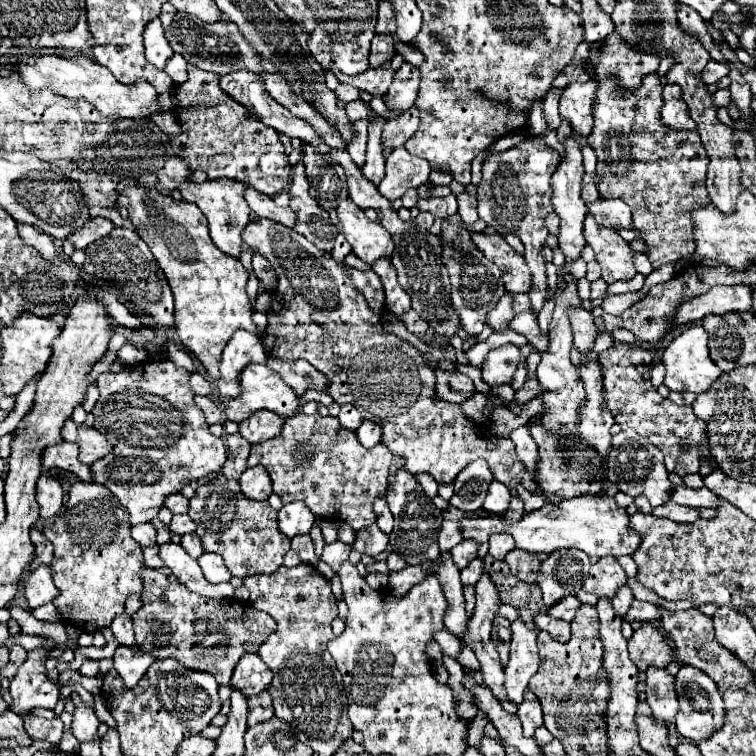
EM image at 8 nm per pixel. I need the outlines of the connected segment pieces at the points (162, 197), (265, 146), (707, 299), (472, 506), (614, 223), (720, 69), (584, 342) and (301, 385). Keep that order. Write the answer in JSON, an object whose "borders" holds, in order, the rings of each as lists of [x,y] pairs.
{"borders":[[[[136,186],[136,190],[118,194],[114,208],[128,208],[130,222],[164,270],[176,300],[176,330],[182,344],[202,362],[212,378],[218,378],[220,354],[230,336],[238,328],[256,332],[252,322],[254,308],[244,290],[248,280],[246,268],[238,258],[226,256],[214,246],[208,234],[208,222],[196,204],[186,200],[176,202],[156,188]]],[[[188,64],[188,80],[174,86],[176,106],[172,114],[180,126],[180,134],[170,136],[176,156],[190,162],[192,170],[204,170],[210,180],[232,178],[254,186],[258,192],[274,196],[288,188],[292,166],[274,128],[266,128],[244,104],[238,104],[218,86],[220,76]]],[[[742,284],[714,286],[706,294],[682,304],[676,312],[674,326],[702,320],[708,314],[728,314],[740,310],[752,310],[752,288]]],[[[484,460],[468,464],[454,480],[454,496],[450,498],[450,504],[464,512],[476,512],[484,502],[490,482],[492,472]]],[[[600,198],[588,204],[588,210],[594,214],[600,226],[614,230],[622,230],[622,228],[630,230],[630,222],[632,222],[630,208],[620,198]]],[[[710,60],[710,62],[706,64],[706,68],[702,70],[702,82],[704,82],[704,84],[714,84],[714,82],[718,82],[720,78],[724,78],[726,74],[728,74],[728,66],[726,66],[726,64]]],[[[576,308],[574,312],[570,312],[570,326],[574,332],[574,348],[578,348],[580,352],[590,350],[596,338],[596,326],[592,314],[586,312],[584,308]]],[[[268,358],[266,364],[272,370],[278,370],[282,380],[286,384],[290,384],[294,388],[294,392],[298,392],[298,398],[302,398],[308,390],[326,392],[328,378],[306,360],[298,359],[286,362],[286,360],[278,360],[278,358]]]]}

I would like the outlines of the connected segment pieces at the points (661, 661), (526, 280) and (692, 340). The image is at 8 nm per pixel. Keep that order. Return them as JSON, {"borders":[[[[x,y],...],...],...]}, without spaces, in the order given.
{"borders":[[[[644,624],[642,628],[638,628],[632,634],[632,638],[628,640],[628,652],[630,652],[630,658],[634,660],[638,672],[646,672],[648,666],[664,668],[674,658],[674,652],[672,652],[668,640],[652,624],[648,624],[648,626]]],[[[474,232],[472,240],[480,248],[480,252],[502,270],[502,282],[508,292],[516,294],[530,290],[532,276],[526,268],[526,262],[506,244],[502,236],[484,236],[480,232]]],[[[694,324],[690,328],[686,328],[682,334],[678,334],[668,344],[668,348],[662,354],[662,364],[666,368],[666,376],[664,376],[666,388],[676,390],[676,392],[688,390],[688,392],[694,392],[694,394],[706,392],[710,388],[710,384],[722,374],[722,370],[712,362],[706,342],[708,342],[708,332],[700,324]]]]}

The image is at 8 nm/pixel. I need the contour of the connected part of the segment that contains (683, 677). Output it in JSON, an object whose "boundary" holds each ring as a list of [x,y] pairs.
{"boundary":[[[684,664],[674,678],[674,688],[678,692],[678,702],[680,702],[678,716],[676,716],[678,734],[684,736],[692,744],[698,744],[698,742],[710,738],[712,732],[718,730],[724,720],[724,706],[722,706],[722,698],[718,694],[714,680],[708,674],[704,674],[702,670]]]}

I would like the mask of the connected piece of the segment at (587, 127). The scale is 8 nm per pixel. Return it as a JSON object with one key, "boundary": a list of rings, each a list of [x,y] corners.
{"boundary":[[[596,80],[572,82],[562,90],[560,116],[566,118],[578,134],[588,136],[592,132],[592,104],[596,96]]]}

